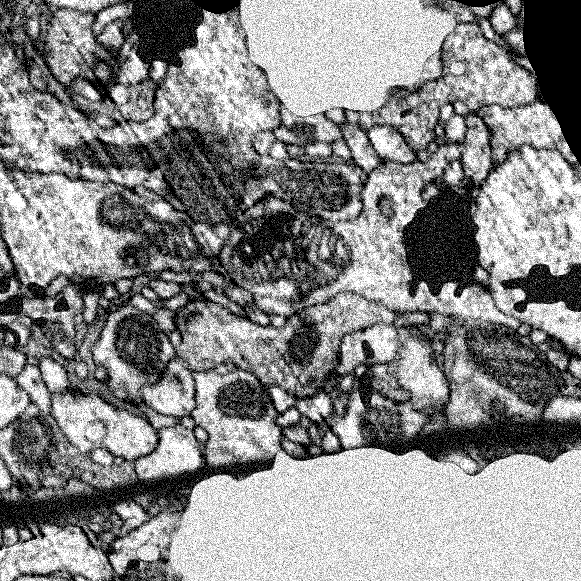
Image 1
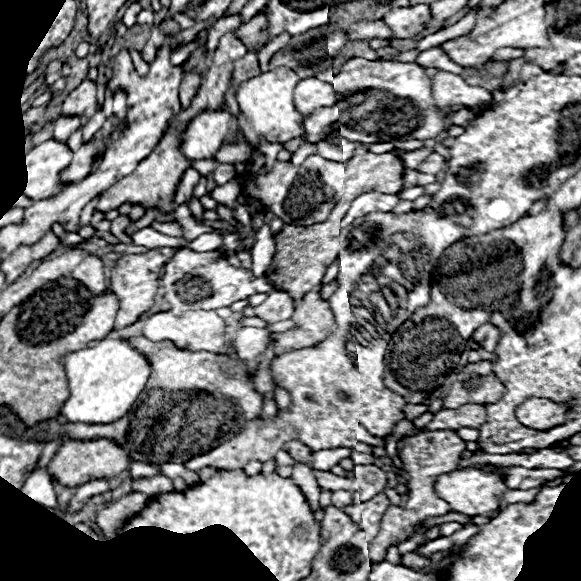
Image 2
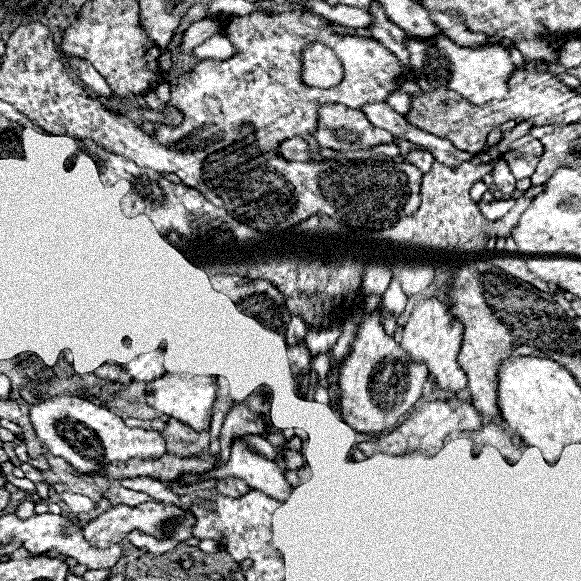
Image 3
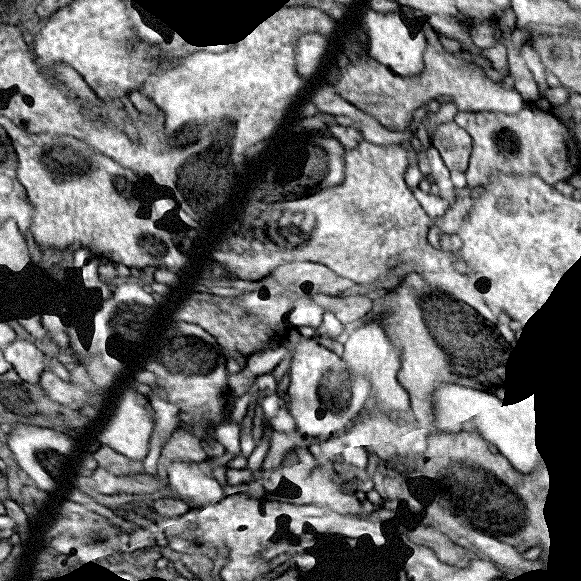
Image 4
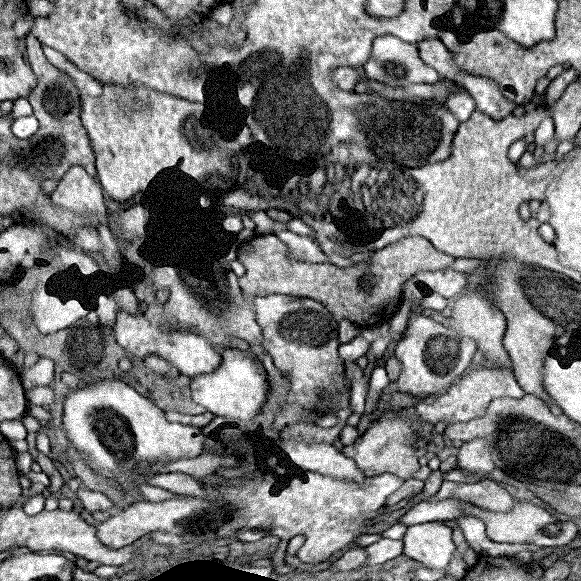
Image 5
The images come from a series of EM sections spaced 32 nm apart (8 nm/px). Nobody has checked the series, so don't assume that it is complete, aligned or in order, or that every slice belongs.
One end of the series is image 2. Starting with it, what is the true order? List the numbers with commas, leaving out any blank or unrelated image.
2, 4, 3, 5, 1

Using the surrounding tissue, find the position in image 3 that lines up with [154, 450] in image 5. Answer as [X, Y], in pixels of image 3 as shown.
[123, 455]

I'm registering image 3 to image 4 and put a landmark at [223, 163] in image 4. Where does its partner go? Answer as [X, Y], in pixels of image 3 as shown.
[252, 157]

